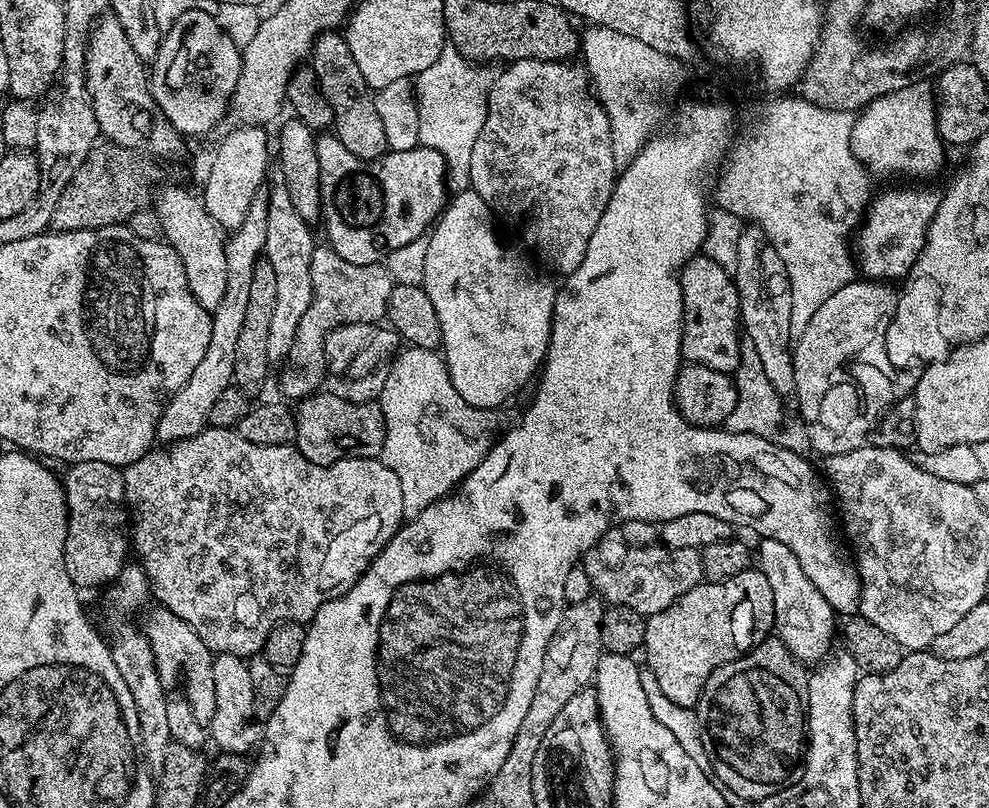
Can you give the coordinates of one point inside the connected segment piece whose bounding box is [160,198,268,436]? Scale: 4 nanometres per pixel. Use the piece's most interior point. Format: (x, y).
(187, 407)

